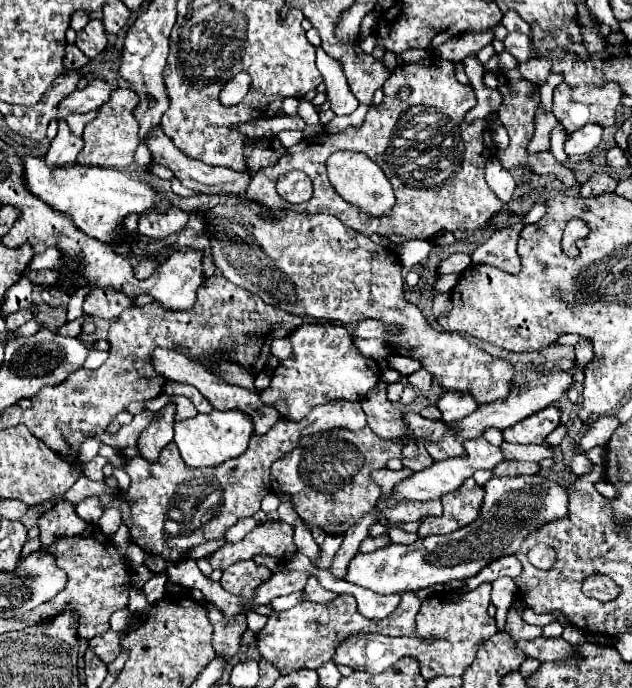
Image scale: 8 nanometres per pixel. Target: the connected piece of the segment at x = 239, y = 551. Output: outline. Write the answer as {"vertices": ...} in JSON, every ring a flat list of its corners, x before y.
{"vertices":[[276,520,276,522,264,522,264,524,258,524,252,532,248,532,240,542,234,542,234,544,224,544,218,552,214,552,210,556,210,564,212,568,228,568,230,564,238,562,238,560,248,560,252,558,254,554,268,554,268,556,274,556,278,558,280,562,288,562,294,554,296,554,296,546,294,546,294,528,282,520]]}

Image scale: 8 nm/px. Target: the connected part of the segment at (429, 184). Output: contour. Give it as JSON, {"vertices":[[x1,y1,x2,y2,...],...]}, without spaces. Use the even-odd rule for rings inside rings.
{"vertices":[[430,56,418,64,396,66,382,90,382,104,368,108,360,130,304,138,300,144,288,148,278,164,258,170,246,196,260,200,274,210,290,208,294,212,324,212,336,216,344,226,364,236,380,234,394,244,404,244,408,240,432,240,440,230,476,230,488,224,504,208,504,202,496,198,484,180,484,164,496,154,490,126,486,120,478,120,472,126,464,122,464,114,476,104,474,88,458,82,450,60],[400,86,412,88,406,102,396,98,396,90],[412,106,426,106,430,112,412,116],[336,150,364,152,384,170,396,194,396,206,386,216,368,218,358,208,348,206,348,202,332,190,326,178,326,158],[284,170,300,170,312,180,314,194,308,202,288,204,276,192,276,182],[446,174,456,174,456,182,448,182]]}

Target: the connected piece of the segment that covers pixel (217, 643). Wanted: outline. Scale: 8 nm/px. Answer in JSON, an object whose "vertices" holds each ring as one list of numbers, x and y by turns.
{"vertices":[[208,606,208,618,214,626,214,650,216,654,224,654,232,658,240,648,240,634,246,630,246,618,238,616,234,622,226,622,218,608]]}

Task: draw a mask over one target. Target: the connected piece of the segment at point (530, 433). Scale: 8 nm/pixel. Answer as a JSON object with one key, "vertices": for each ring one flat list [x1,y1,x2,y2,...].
{"vertices":[[548,406,542,412,536,412,534,416,528,416,528,420,522,420,520,424,514,424,512,428,506,428,502,432,504,442,550,446,546,442,546,436,560,424,560,416,562,416,560,408]]}

